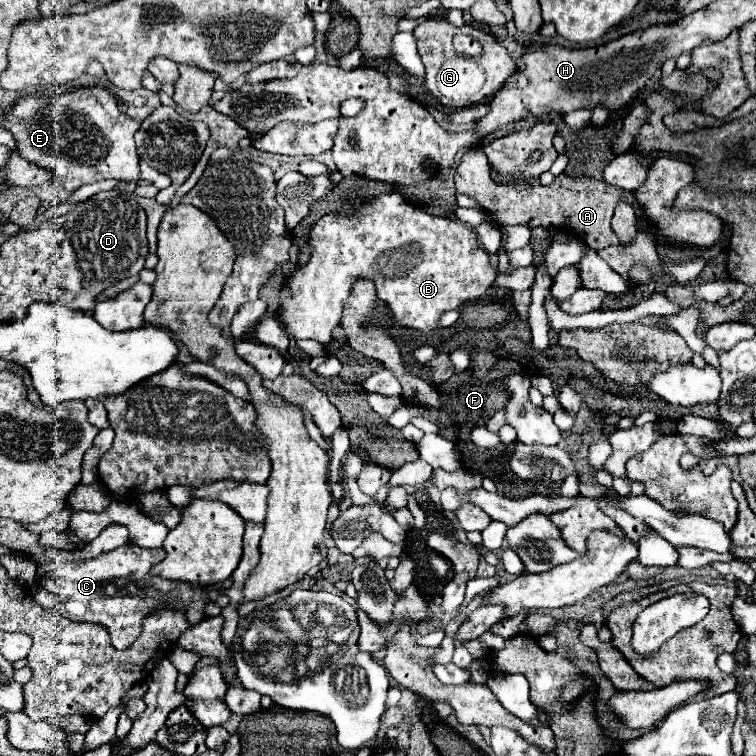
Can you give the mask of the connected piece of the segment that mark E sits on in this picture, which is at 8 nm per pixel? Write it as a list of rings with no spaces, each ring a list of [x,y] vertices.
[[[99,84],[61,96],[23,96],[11,106],[11,112],[3,114],[3,128],[13,134],[17,152],[27,162],[51,170],[53,180],[59,180],[67,192],[107,178],[139,180],[139,156],[133,136],[141,122],[123,114],[117,98]]]

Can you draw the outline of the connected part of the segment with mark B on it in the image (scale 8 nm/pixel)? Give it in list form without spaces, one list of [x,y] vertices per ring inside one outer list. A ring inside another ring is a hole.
[[[397,192],[383,194],[365,204],[353,193],[347,212],[323,216],[313,226],[309,236],[311,258],[307,264],[295,264],[291,276],[285,278],[285,284],[279,292],[279,308],[275,312],[279,324],[291,338],[311,338],[321,344],[329,344],[333,340],[333,330],[341,326],[343,304],[351,296],[353,284],[359,278],[371,280],[375,284],[377,298],[387,302],[395,320],[401,326],[429,332],[437,326],[437,320],[443,312],[455,310],[463,302],[479,300],[497,276],[497,270],[491,266],[489,254],[479,246],[473,228],[459,220],[427,214],[419,206],[409,206],[409,202],[405,202]]]

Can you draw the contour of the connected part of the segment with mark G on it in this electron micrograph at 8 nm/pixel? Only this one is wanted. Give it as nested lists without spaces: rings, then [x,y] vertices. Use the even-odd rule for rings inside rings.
[[[425,20],[421,22],[415,30],[415,38],[417,38],[417,50],[419,56],[427,68],[427,90],[439,98],[445,106],[449,108],[467,108],[471,104],[481,104],[481,102],[489,102],[491,96],[499,90],[501,84],[505,84],[505,80],[515,72],[517,64],[515,60],[507,54],[507,50],[497,42],[497,38],[481,28],[475,26],[453,26],[447,20]],[[455,34],[469,34],[473,38],[477,38],[483,46],[483,58],[465,58],[465,56],[457,56],[455,52],[443,52],[443,50],[453,50],[451,46],[451,38]]]

